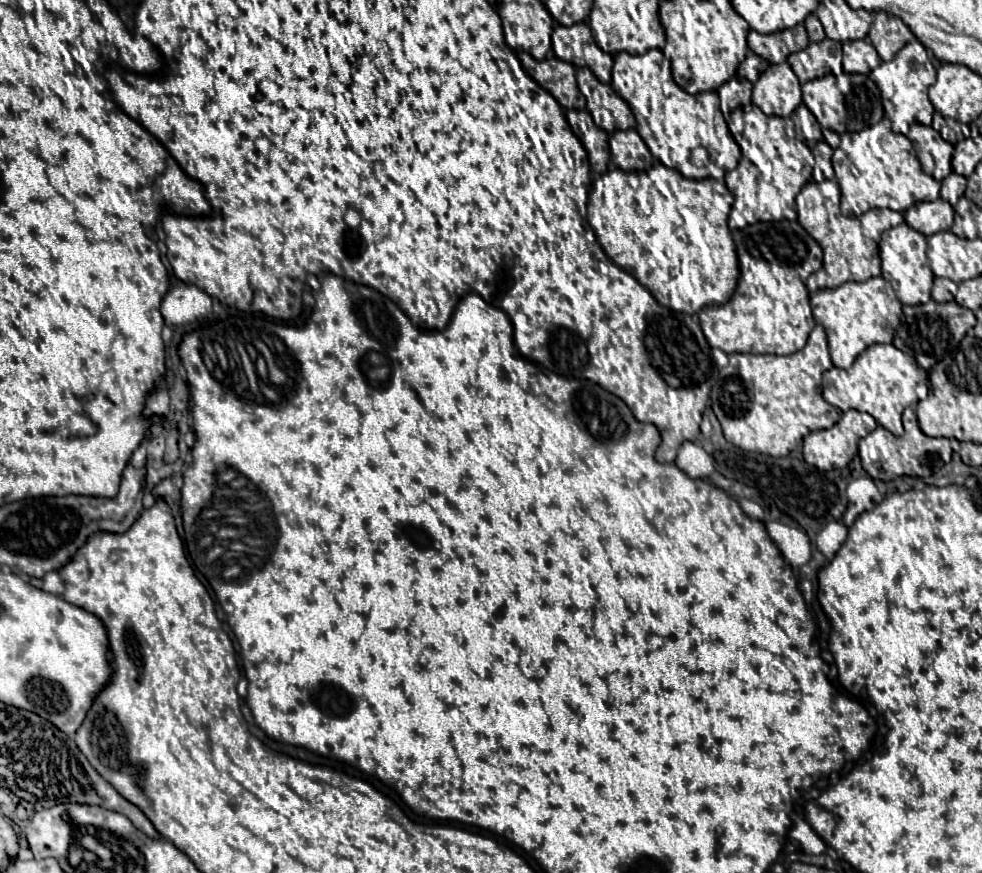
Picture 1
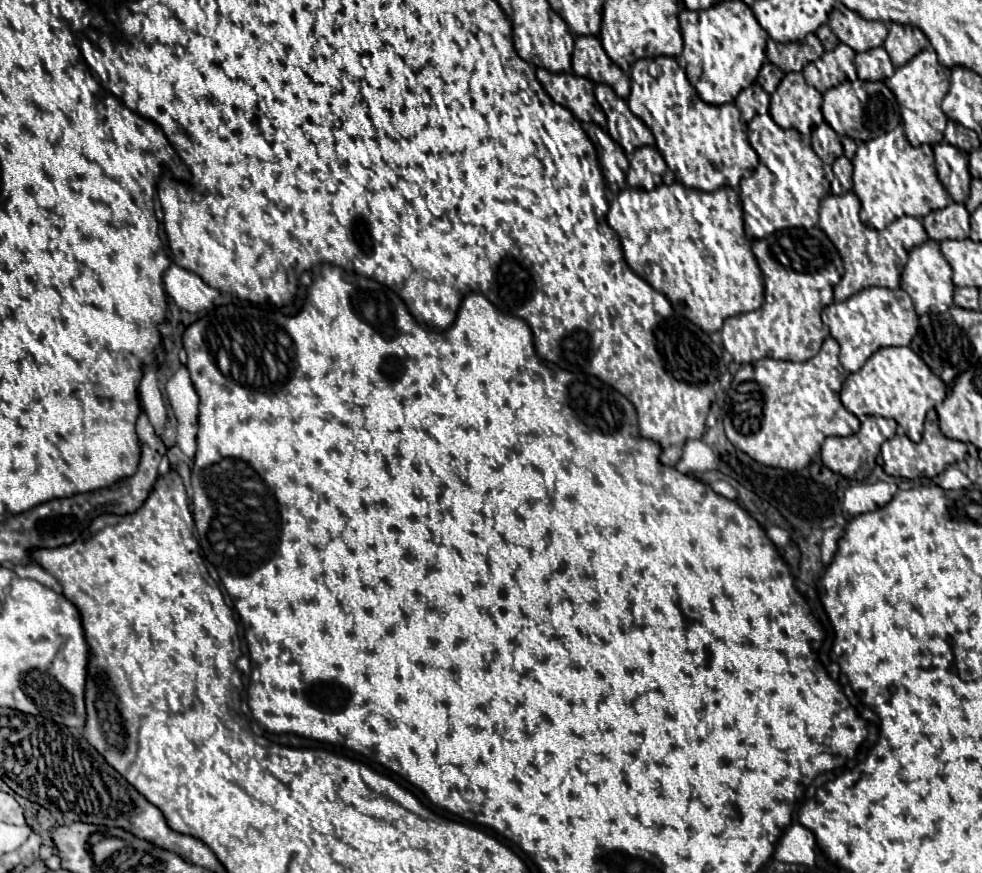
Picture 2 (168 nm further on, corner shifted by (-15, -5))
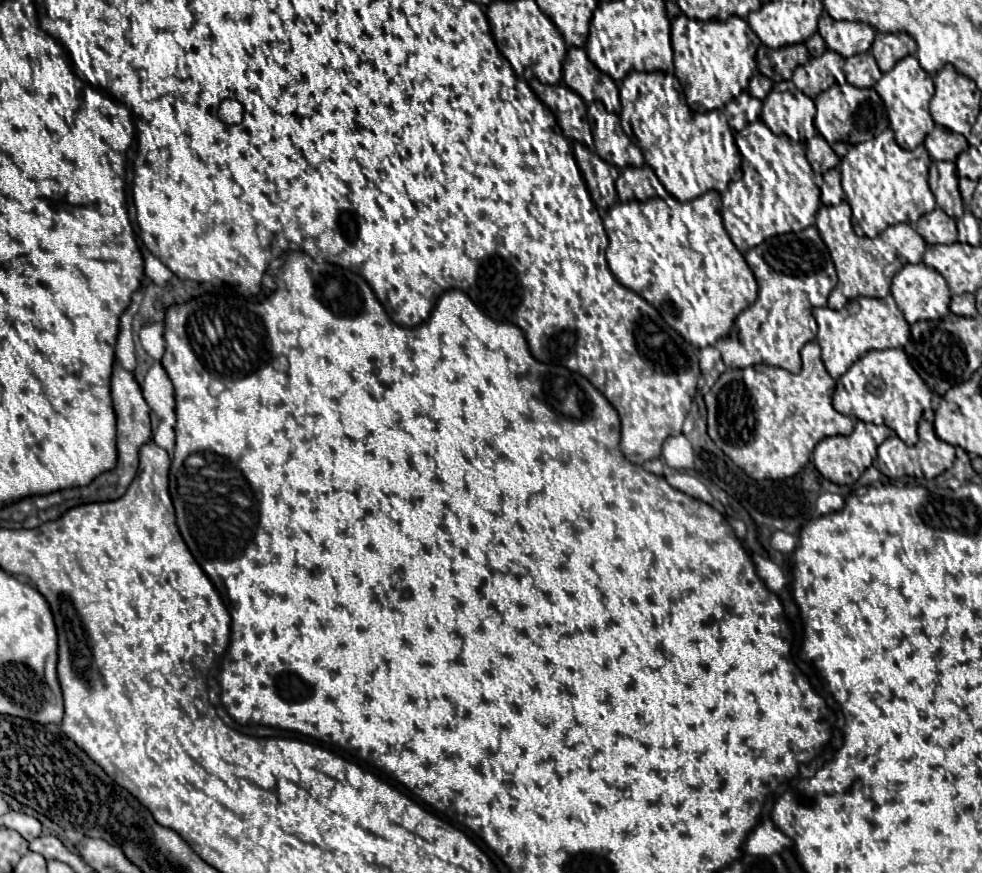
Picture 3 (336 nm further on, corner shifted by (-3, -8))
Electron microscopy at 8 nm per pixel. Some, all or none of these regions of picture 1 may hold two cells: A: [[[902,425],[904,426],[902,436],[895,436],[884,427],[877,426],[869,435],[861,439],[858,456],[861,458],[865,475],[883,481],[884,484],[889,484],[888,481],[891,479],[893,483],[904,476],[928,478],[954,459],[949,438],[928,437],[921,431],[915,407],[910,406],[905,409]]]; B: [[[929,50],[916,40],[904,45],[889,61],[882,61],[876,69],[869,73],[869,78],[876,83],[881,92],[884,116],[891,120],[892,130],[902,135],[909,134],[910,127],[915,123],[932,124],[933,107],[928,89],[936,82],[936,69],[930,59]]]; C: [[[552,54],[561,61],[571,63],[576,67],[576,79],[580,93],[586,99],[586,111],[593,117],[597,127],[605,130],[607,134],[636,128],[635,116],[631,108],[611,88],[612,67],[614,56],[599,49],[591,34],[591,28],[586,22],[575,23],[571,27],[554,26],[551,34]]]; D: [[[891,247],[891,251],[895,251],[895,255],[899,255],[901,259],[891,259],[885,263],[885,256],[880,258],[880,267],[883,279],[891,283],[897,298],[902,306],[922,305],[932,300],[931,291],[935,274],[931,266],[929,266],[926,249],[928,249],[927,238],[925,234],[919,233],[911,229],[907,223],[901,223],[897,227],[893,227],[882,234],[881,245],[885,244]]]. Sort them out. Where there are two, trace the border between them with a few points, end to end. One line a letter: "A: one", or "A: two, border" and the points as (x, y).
A: one
B: one
C: two, border (576, 68), (586, 66), (600, 80), (609, 84)
D: one

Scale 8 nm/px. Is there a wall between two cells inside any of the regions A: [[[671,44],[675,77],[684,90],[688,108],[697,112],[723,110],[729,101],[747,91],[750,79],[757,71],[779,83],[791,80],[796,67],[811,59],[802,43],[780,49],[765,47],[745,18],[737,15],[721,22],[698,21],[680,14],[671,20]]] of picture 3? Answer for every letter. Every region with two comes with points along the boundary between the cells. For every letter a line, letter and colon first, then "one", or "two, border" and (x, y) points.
A: two, border (761, 44), (755, 54), (755, 63), (758, 70)

